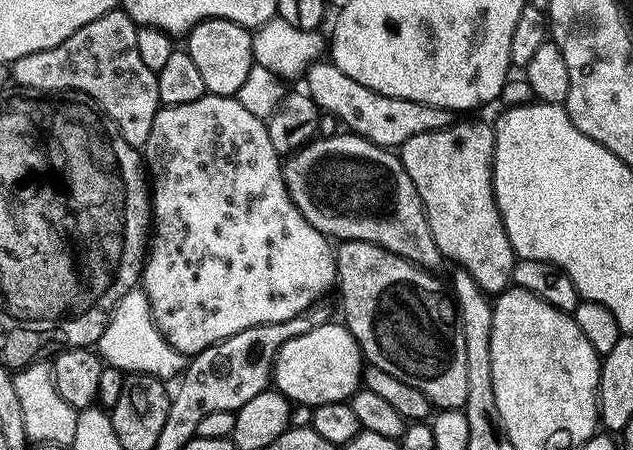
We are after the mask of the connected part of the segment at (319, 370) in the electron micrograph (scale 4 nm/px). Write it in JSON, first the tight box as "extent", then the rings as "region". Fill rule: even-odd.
{"extent":[271,322,363,408],"region":[[[344,322],[319,325],[299,337],[291,337],[291,341],[282,345],[273,362],[271,383],[293,405],[315,408],[328,403],[344,403],[352,399],[363,383],[361,346]]]}

